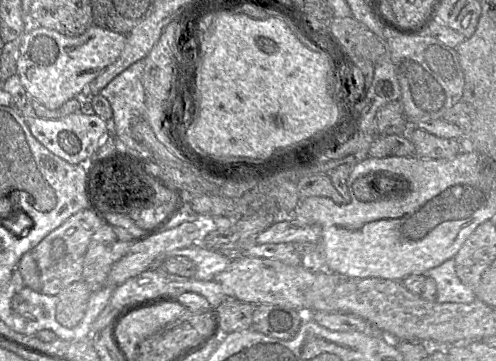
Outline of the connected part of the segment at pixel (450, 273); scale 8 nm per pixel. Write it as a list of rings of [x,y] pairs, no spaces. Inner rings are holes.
[[[454,258],[428,270],[425,275],[435,280],[437,284],[436,301],[439,303],[471,303],[476,300],[474,291],[464,285],[457,276]]]

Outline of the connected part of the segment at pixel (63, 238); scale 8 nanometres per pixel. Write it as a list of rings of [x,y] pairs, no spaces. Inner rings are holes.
[[[94,208],[80,210],[31,250],[40,272],[41,293],[56,296],[70,284],[82,280],[83,262],[89,242],[104,223],[102,214]]]

